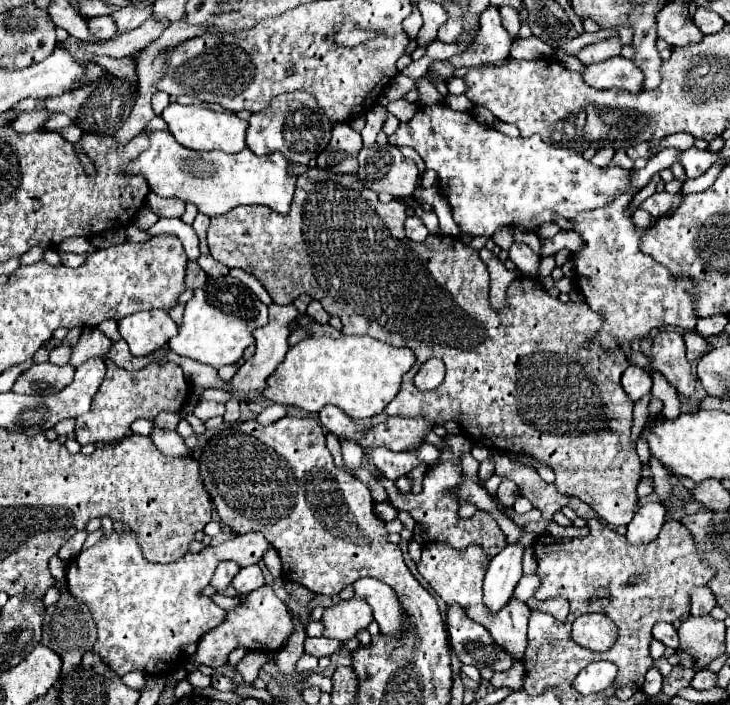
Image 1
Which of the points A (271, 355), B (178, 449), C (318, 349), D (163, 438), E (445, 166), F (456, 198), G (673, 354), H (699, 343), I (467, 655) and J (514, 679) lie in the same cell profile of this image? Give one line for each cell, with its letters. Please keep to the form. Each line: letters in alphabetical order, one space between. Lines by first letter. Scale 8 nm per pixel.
A
B D
C
E F
G
H
I
J

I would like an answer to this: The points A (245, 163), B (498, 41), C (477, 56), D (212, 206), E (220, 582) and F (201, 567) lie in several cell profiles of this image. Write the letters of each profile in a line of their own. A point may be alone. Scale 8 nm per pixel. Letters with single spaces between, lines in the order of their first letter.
A D
B C
E
F

